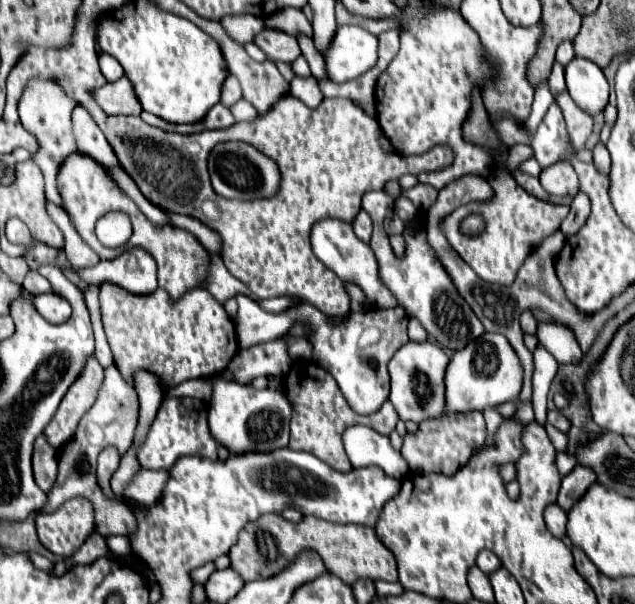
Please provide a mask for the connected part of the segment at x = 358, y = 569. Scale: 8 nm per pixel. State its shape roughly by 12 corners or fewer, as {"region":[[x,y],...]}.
{"region":[[277,513],[243,527],[229,549],[245,583],[319,553],[347,585],[397,581],[373,527]]}

